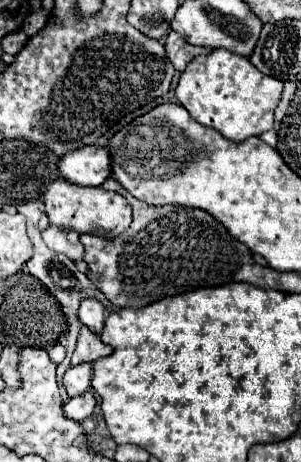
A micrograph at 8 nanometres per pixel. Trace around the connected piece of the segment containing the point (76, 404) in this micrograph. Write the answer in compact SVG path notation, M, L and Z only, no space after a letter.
M86 392L82 396L76 396L76 398L70 398L68 404L64 404L64 414L76 422L80 420L86 420L92 416L96 408L96 398L92 392Z

